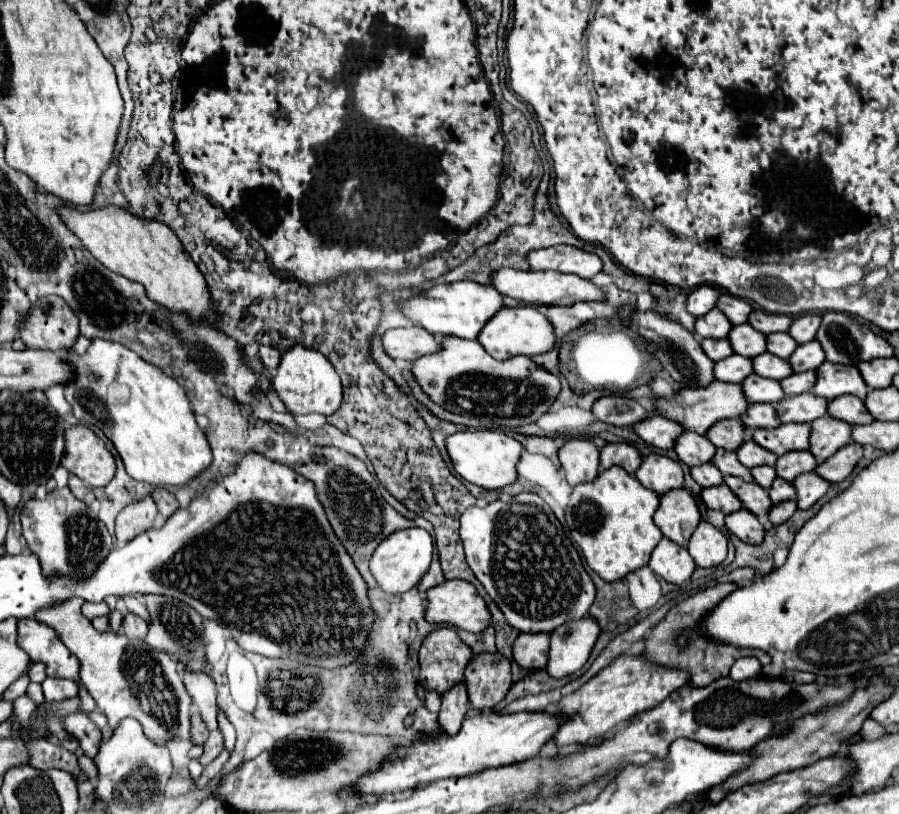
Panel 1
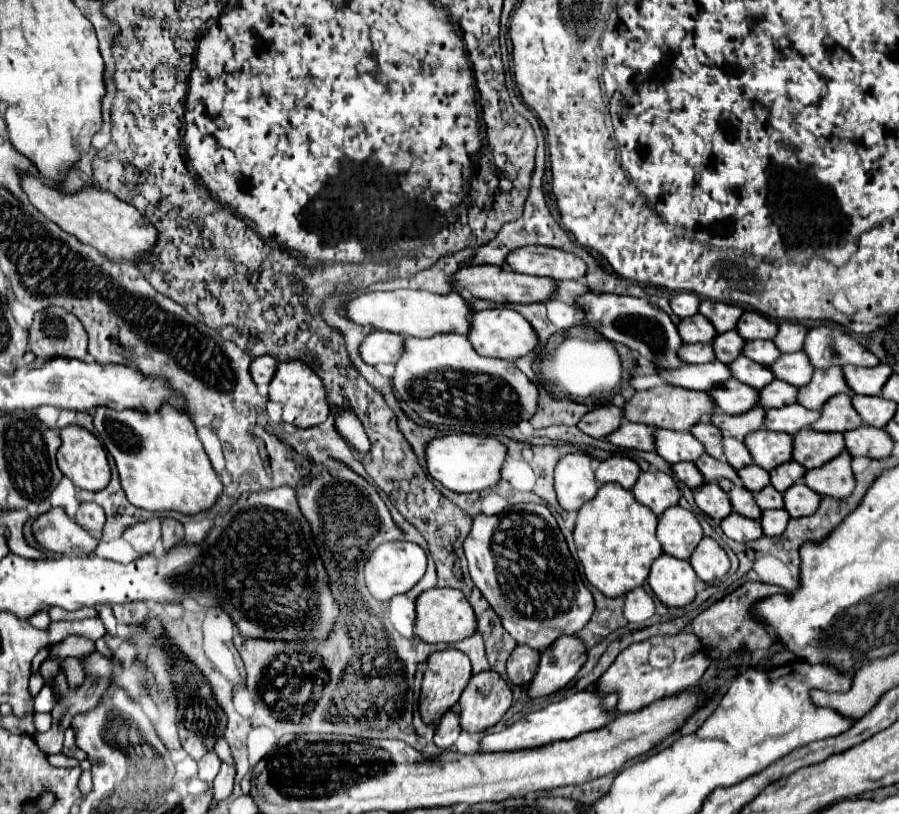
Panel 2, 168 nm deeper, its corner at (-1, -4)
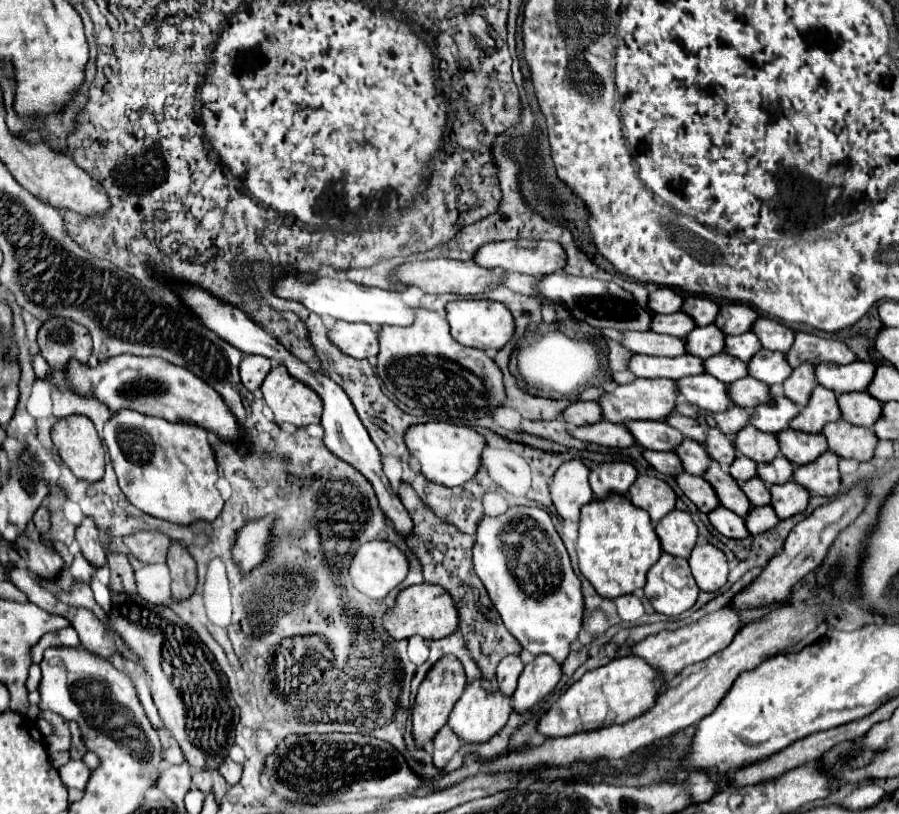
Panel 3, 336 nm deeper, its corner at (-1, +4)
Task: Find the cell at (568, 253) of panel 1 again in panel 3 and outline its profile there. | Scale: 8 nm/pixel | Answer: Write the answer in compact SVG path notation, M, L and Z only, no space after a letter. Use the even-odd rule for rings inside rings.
M504 240L504 242L490 242L478 248L472 258L482 268L502 268L506 272L520 272L528 276L546 276L552 272L562 272L566 266L566 252L556 242L544 240Z

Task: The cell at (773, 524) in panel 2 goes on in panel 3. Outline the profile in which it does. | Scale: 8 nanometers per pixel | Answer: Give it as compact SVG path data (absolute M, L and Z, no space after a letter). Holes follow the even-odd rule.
M760 506L760 508L752 508L748 512L748 516L744 518L746 522L746 528L752 536L760 534L760 532L766 532L766 530L772 530L780 520L778 516L772 512L772 506Z

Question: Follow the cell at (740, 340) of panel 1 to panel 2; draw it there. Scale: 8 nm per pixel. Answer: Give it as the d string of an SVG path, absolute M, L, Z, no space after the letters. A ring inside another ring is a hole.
M732 330L732 332L718 334L716 340L712 342L712 346L714 346L714 352L716 352L716 360L720 360L724 364L730 364L738 356L742 356L746 340L738 332Z

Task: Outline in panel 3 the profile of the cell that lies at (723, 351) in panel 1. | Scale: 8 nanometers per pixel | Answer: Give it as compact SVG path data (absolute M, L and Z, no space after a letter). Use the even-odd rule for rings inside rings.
M622 332L622 346L634 354L648 356L680 356L684 354L684 342L676 336L664 336L656 332Z

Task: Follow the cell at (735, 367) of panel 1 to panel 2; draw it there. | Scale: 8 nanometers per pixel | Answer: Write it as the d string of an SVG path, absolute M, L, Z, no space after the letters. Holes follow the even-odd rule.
M718 360L708 364L688 364L688 368L680 368L680 372L664 372L660 368L658 372L666 382L674 386L682 386L690 390L706 390L706 392L718 388L720 384L732 378L728 364L722 364Z

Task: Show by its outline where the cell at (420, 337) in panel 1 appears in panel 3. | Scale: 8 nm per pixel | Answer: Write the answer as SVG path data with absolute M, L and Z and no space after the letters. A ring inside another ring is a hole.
M336 320L332 328L328 328L328 340L344 354L352 358L370 358L376 356L376 330L368 324L350 324L344 320Z

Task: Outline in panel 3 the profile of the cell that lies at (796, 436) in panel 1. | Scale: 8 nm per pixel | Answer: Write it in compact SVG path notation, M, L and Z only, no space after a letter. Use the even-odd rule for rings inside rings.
M750 424L744 426L732 440L736 454L746 456L754 462L770 462L776 458L776 438L760 432L758 428L752 428Z

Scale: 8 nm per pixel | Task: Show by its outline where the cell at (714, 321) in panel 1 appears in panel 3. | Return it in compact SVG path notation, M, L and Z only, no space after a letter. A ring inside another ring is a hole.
M672 312L672 314L654 314L650 322L650 330L658 334L668 334L668 336L678 336L684 338L688 332L696 328L684 312Z

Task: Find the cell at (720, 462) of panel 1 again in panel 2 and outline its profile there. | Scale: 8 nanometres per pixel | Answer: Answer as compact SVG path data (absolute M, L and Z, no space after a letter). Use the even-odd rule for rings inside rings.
M704 454L700 460L696 460L696 466L698 466L698 470L704 474L706 482L718 482L718 480L722 480L722 478L728 478L728 480L732 480L734 484L742 484L738 472L732 470L730 464L720 462L720 460L716 460L716 458L708 456L708 454Z

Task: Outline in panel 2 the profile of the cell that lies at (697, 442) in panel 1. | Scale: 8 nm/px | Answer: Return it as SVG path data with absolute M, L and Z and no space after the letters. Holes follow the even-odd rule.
M658 430L656 452L670 464L676 464L676 462L696 462L706 450L704 450L704 444L700 444L688 432Z

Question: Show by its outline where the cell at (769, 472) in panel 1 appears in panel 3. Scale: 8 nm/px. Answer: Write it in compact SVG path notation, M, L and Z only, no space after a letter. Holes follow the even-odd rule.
M738 456L732 466L730 466L730 476L736 480L736 482L744 482L744 480L750 480L756 476L756 464L752 464L752 460L744 458L744 456Z

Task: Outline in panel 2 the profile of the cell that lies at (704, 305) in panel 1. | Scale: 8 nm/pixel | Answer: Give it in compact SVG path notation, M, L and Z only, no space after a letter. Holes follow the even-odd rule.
M686 292L686 294L678 294L674 298L670 298L670 304L672 304L672 310L676 316L680 318L690 318L694 314L698 314L698 306L700 306L700 298L692 292Z

